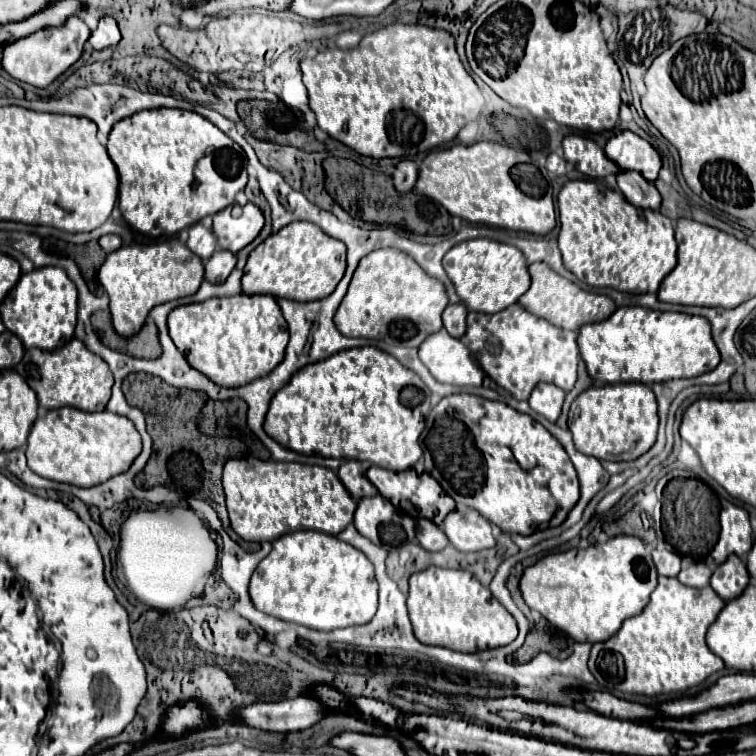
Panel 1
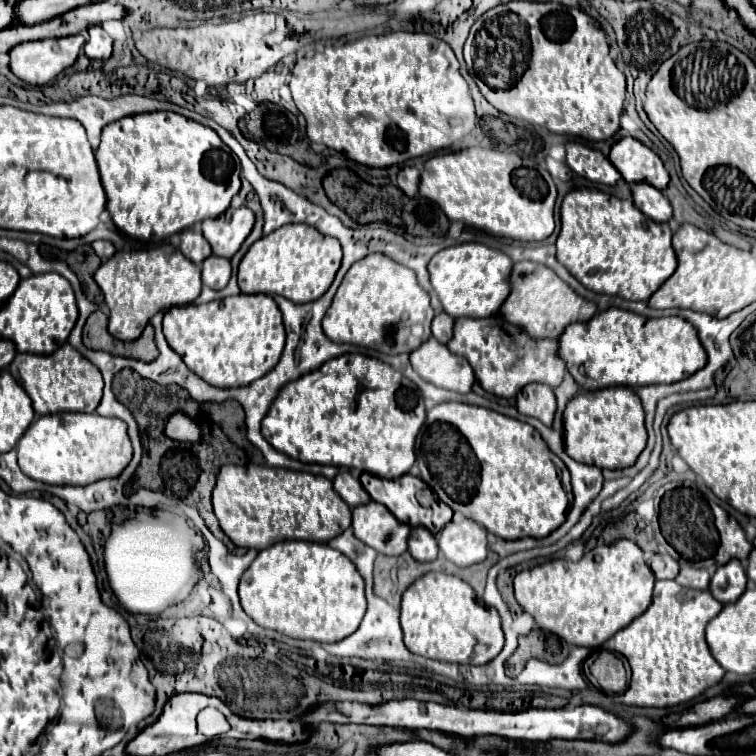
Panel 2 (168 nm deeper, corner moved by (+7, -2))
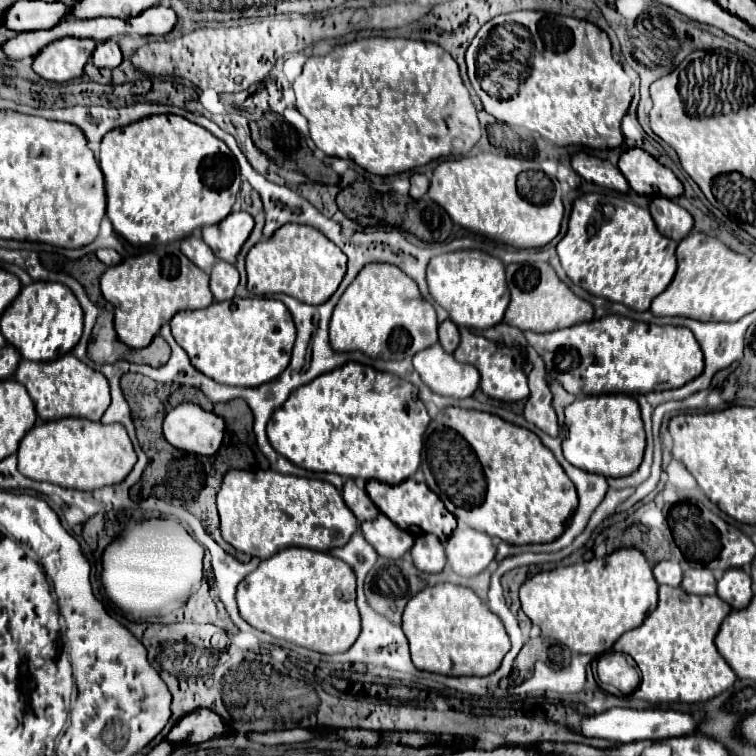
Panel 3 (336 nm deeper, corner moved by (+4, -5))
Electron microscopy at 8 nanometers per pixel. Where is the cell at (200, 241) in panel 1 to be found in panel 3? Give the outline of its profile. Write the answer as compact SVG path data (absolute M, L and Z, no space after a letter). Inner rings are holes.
M189 235L181 241L181 251L189 257L189 261L193 261L199 269L203 269L205 273L211 273L211 267L215 263L215 255L211 251L211 247L195 235Z

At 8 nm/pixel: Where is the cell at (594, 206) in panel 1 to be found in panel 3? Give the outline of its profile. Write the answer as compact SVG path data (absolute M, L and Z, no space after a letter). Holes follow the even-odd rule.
M589 193L573 203L573 211L569 217L569 231L559 241L557 253L567 277L581 285L591 295L623 303L635 311L647 311L651 301L671 283L677 261L675 261L675 247L677 243L665 235L661 235L651 219L647 209L641 209L633 203L619 203L617 209L607 197L599 193Z

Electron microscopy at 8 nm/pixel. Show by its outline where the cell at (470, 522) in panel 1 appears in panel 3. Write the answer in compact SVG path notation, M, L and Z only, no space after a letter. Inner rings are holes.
M457 527L445 543L447 561L457 575L473 577L495 557L493 539L473 527Z

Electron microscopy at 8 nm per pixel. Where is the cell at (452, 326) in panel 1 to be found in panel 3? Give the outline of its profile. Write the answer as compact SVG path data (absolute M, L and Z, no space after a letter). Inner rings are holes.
M447 319L447 321L443 321L439 325L439 343L447 353L453 353L457 349L457 345L459 345L459 329L451 319Z

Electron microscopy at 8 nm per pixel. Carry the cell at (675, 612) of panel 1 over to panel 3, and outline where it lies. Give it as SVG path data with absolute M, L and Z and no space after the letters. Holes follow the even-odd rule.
M669 585L659 587L657 609L651 615L647 615L647 619L637 629L623 633L613 645L613 651L631 655L635 659L637 667L641 669L641 685L631 697L643 699L649 703L663 703L663 705L679 703L679 701L681 703L703 703L711 697L717 697L719 693L723 693L737 681L735 671L719 655L719 651L715 649L715 643L713 643L721 621L731 611L731 607L727 603L723 607L723 603L725 601L721 601L717 595L693 595L693 593L683 591L681 587L669 587Z

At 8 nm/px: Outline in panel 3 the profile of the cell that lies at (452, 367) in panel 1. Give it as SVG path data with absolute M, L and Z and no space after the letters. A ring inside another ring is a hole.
M439 343L415 353L413 367L431 391L455 399L473 395L481 379L479 371L473 365L455 361L453 355L445 353Z

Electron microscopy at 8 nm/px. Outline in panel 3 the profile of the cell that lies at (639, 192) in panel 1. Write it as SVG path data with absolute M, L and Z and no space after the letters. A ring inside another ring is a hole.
M653 197L649 203L649 211L657 229L673 241L681 241L693 227L693 217L673 199Z

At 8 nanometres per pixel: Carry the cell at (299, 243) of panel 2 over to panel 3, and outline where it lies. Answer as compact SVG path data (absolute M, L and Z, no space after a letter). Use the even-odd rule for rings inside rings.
M287 223L269 239L259 241L247 255L247 289L253 295L285 293L307 305L325 303L345 275L347 257L321 231L309 225Z

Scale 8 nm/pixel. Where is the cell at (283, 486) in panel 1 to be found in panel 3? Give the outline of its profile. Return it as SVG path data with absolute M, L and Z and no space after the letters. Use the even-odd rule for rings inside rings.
M229 469L217 493L221 535L237 551L267 559L287 547L331 551L357 531L357 519L327 481L283 475L271 469Z

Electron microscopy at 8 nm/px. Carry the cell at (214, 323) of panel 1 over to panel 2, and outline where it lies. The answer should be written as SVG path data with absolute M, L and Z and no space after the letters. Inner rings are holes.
M240 294L208 304L168 308L164 336L194 374L218 388L248 386L268 374L278 364L286 340L282 312L268 294Z

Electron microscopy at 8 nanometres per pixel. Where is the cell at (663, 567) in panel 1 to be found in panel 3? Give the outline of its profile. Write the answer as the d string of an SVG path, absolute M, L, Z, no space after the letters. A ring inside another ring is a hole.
M659 561L653 569L653 575L661 585L665 583L671 587L679 587L681 583L681 567L675 561Z

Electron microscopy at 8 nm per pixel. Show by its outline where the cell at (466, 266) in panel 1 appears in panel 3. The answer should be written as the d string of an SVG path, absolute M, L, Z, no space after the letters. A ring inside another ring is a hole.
M463 249L433 257L427 267L427 283L431 297L461 327L489 329L501 323L503 313L509 305L509 289L503 261L479 249Z

